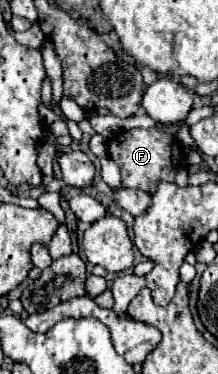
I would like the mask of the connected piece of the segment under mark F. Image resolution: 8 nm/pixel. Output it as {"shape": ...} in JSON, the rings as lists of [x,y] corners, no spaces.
{"shape":[[[131,128],[127,132],[113,136],[107,142],[107,146],[109,146],[111,160],[121,168],[123,186],[125,188],[139,188],[149,194],[155,192],[155,186],[159,180],[173,182],[177,168],[183,160],[183,150],[177,144],[177,140],[159,128]]]}

